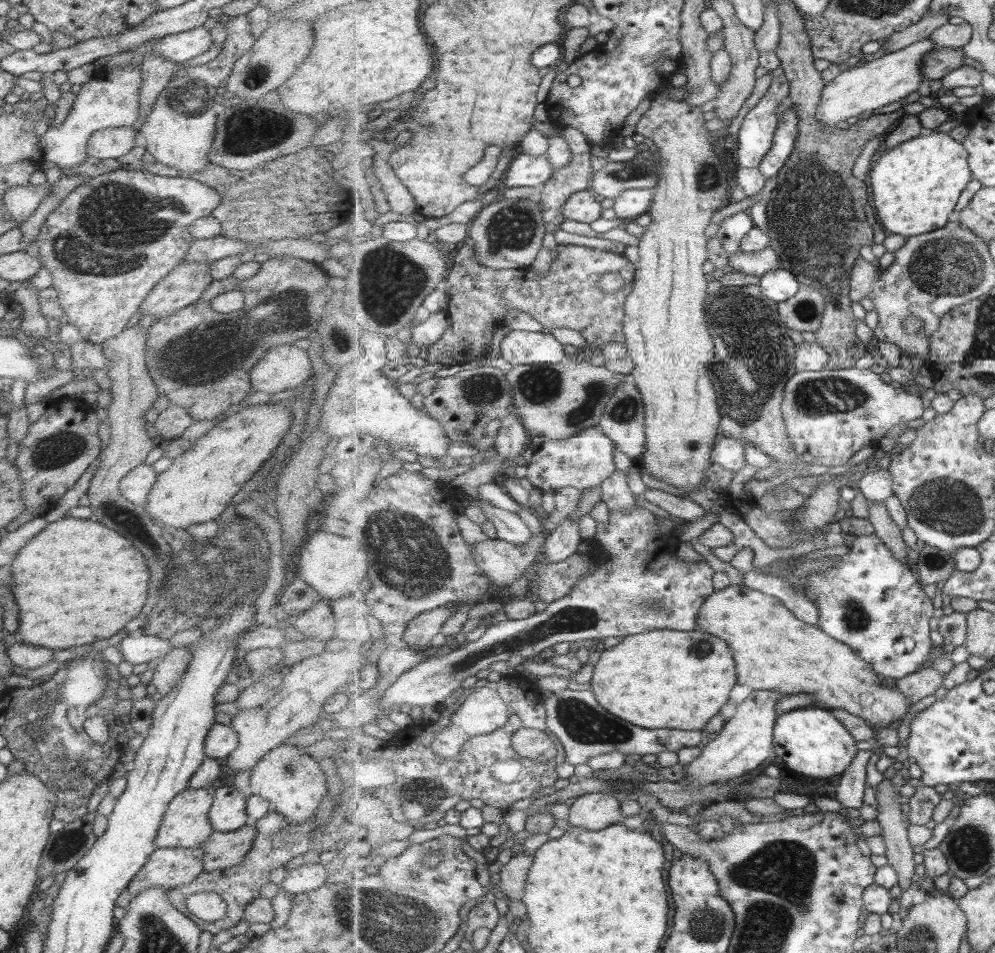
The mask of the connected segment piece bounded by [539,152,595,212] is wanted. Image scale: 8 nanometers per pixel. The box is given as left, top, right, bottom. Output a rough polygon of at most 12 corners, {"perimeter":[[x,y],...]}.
{"perimeter":[[591,152],[576,154],[539,196],[543,210],[562,211],[574,193],[588,190]]}

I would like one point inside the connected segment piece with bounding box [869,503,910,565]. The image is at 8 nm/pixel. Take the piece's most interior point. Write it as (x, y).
(886, 528)

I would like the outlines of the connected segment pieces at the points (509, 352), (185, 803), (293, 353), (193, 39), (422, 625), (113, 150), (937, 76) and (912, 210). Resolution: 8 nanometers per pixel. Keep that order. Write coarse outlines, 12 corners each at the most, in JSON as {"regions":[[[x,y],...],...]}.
{"regions":[[[512,330],[502,356],[516,366],[567,361],[552,332]],[[214,786],[186,788],[164,813],[160,848],[199,848],[215,832]],[[281,345],[251,369],[253,391],[276,393],[315,374],[306,350]],[[204,26],[163,36],[152,54],[185,63],[212,44]],[[442,607],[408,624],[406,641],[423,650],[443,633],[456,607]],[[132,126],[100,129],[88,156],[117,159],[135,147]],[[937,47],[924,58],[924,78],[943,80],[966,64],[966,49]],[[946,132],[885,151],[871,171],[886,233],[946,228],[974,178]]]}

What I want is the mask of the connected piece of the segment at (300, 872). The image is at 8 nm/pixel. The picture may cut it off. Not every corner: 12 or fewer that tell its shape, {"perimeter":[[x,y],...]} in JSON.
{"perimeter":[[322,862],[290,869],[279,888],[302,894],[324,886]]}

